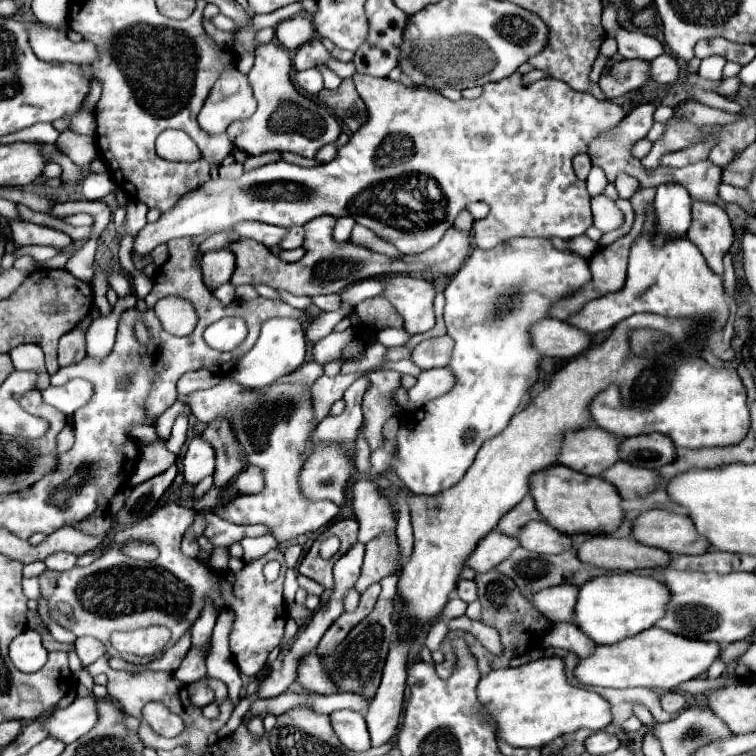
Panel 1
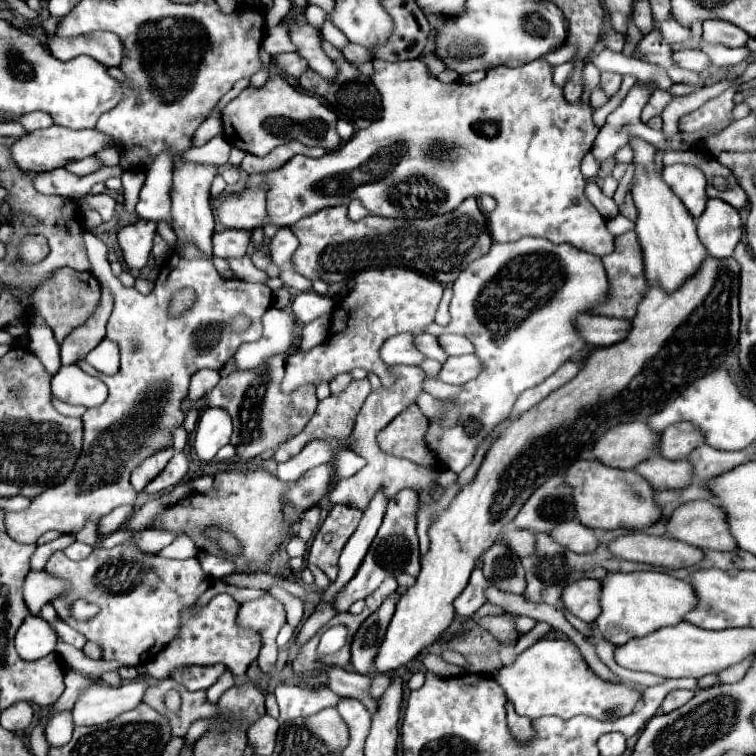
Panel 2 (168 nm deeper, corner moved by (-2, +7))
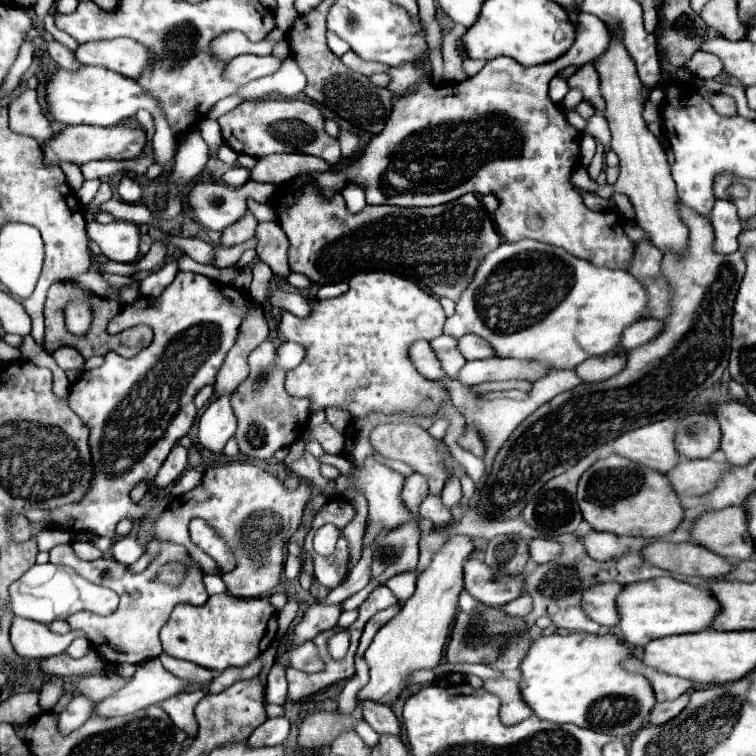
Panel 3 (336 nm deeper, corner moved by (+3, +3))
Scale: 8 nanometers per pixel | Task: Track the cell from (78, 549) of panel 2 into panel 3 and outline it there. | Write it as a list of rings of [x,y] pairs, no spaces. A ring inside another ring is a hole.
[[[75,541],[75,543],[71,543],[71,547],[73,547],[73,551],[75,551],[75,555],[79,557],[79,559],[99,559],[103,553],[93,545],[93,543],[89,543],[89,541]]]

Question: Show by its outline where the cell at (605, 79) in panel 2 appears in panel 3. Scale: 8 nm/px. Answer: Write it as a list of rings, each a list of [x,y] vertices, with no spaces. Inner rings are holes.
[[[583,65],[575,75],[567,79],[569,87],[579,87],[585,95],[585,101],[589,101],[597,111],[605,109],[605,99],[601,97],[601,79],[593,65]]]

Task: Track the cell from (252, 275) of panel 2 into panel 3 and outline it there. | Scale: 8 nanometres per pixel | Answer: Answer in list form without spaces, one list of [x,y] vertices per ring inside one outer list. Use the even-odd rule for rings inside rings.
[[[169,237],[167,245],[177,247],[177,249],[183,249],[183,251],[185,251],[187,255],[191,255],[197,263],[213,263],[213,259],[215,259],[215,249],[213,249],[213,245],[201,241],[199,237],[189,237],[189,239]]]

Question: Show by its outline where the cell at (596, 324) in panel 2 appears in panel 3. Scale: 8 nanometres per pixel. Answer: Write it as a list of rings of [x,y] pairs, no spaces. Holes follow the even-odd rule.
[[[639,319],[633,325],[629,325],[629,329],[625,327],[619,347],[623,351],[629,351],[637,345],[643,345],[645,341],[651,341],[657,335],[657,329],[661,329],[661,321],[657,319]]]

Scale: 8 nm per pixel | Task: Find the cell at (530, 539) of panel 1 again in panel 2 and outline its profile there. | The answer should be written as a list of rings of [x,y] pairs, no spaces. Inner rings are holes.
[[[564,521],[552,531],[552,537],[574,553],[592,553],[598,547],[594,529],[582,525],[580,521]]]

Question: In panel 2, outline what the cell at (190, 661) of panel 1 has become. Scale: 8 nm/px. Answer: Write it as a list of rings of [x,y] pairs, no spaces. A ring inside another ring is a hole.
[[[220,593],[212,597],[212,601],[204,607],[190,607],[182,611],[182,625],[178,631],[178,637],[158,653],[146,667],[148,675],[152,679],[166,679],[174,667],[182,665],[226,665],[234,675],[244,675],[248,665],[258,657],[260,649],[260,637],[254,633],[254,629],[242,629],[236,621],[240,603],[228,595]]]

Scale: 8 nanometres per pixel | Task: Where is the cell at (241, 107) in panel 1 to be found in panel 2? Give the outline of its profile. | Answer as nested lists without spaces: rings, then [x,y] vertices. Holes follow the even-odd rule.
[[[214,109],[214,111],[210,113],[210,117],[196,129],[192,147],[202,147],[204,143],[208,143],[212,137],[216,137],[216,135],[220,135],[220,133],[222,133],[222,121],[220,121],[220,113]]]

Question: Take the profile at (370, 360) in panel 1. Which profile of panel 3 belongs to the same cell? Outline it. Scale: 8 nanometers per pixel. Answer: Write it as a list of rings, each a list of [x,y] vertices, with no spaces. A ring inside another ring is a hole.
[[[415,341],[411,347],[409,347],[409,359],[413,361],[415,369],[427,377],[427,379],[439,379],[443,377],[445,373],[441,371],[441,365],[433,353],[433,349],[429,347],[427,341]]]

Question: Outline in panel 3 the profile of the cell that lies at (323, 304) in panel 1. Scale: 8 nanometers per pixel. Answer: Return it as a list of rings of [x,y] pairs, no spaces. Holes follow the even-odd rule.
[[[275,221],[259,223],[255,239],[257,239],[255,251],[257,251],[259,259],[265,261],[275,275],[287,279],[291,273],[289,259],[287,259],[289,241],[287,241],[283,229],[279,227],[279,223],[275,223]]]

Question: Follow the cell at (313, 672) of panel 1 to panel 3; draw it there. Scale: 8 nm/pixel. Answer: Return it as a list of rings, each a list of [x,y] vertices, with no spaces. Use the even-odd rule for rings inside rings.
[[[365,699],[365,701],[361,701],[361,713],[363,713],[363,719],[365,719],[377,733],[393,733],[393,735],[399,735],[401,727],[399,727],[397,717],[395,717],[393,711],[389,709],[389,705],[383,705],[383,703]]]

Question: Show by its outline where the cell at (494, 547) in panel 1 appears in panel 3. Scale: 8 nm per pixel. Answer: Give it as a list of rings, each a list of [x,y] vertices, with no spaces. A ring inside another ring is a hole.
[[[535,537],[529,543],[529,557],[535,563],[545,563],[551,561],[553,557],[557,557],[561,553],[561,545],[551,541],[551,539],[543,539],[543,537]]]

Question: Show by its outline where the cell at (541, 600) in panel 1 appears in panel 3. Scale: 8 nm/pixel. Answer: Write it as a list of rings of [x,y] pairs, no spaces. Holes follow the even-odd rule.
[[[597,583],[585,589],[581,599],[585,615],[599,625],[613,627],[617,623],[615,599],[619,591],[621,591],[619,583]]]

